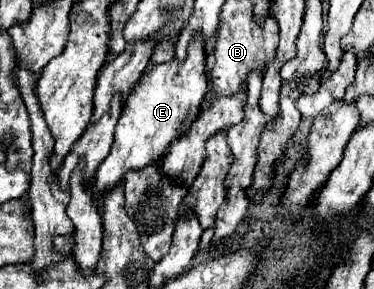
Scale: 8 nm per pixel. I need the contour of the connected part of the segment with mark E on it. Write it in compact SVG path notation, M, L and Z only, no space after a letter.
M200 32L194 34L188 56L184 60L170 60L164 64L154 64L146 68L136 90L128 96L126 106L116 124L116 136L108 158L100 164L94 180L94 188L98 194L122 182L128 170L140 170L156 160L160 160L170 144L180 138L180 134L192 124L192 120L200 112L200 104L208 92L208 76L206 76L206 52L204 52L204 38Z

